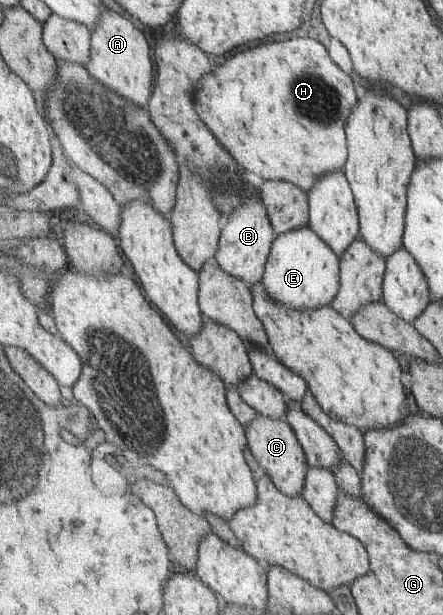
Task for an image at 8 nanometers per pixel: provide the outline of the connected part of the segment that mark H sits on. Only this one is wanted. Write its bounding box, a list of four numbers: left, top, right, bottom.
[195,37,359,193]

